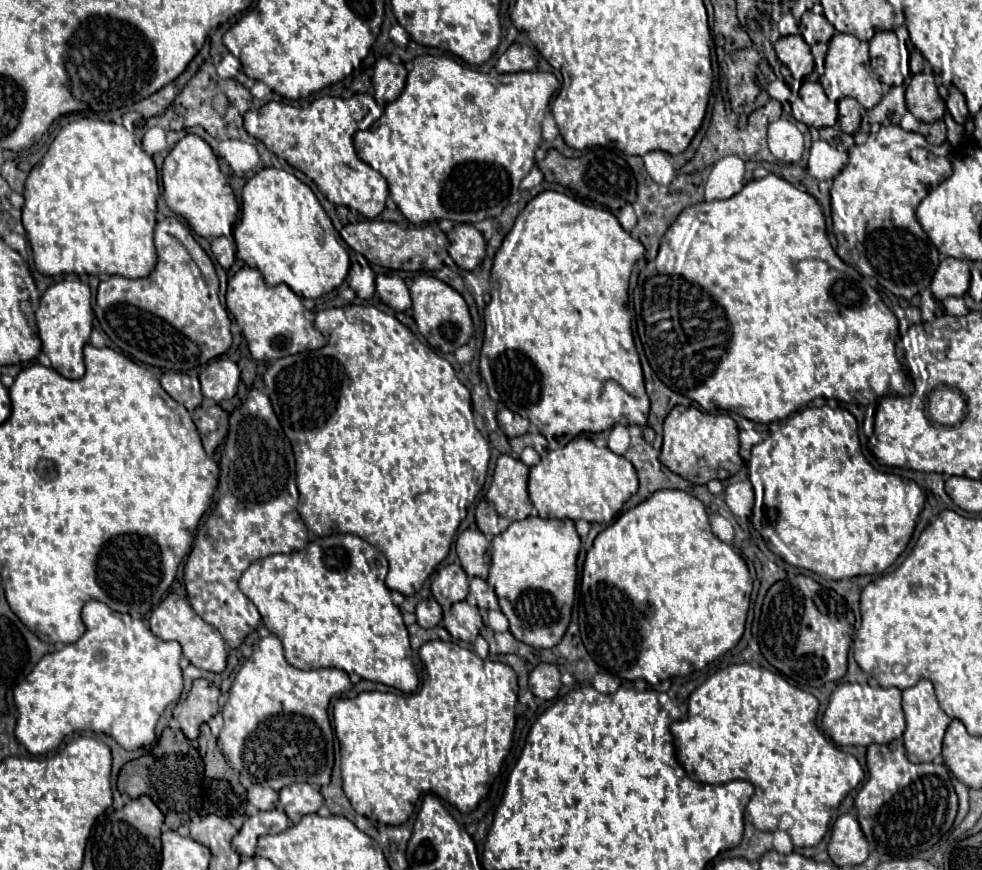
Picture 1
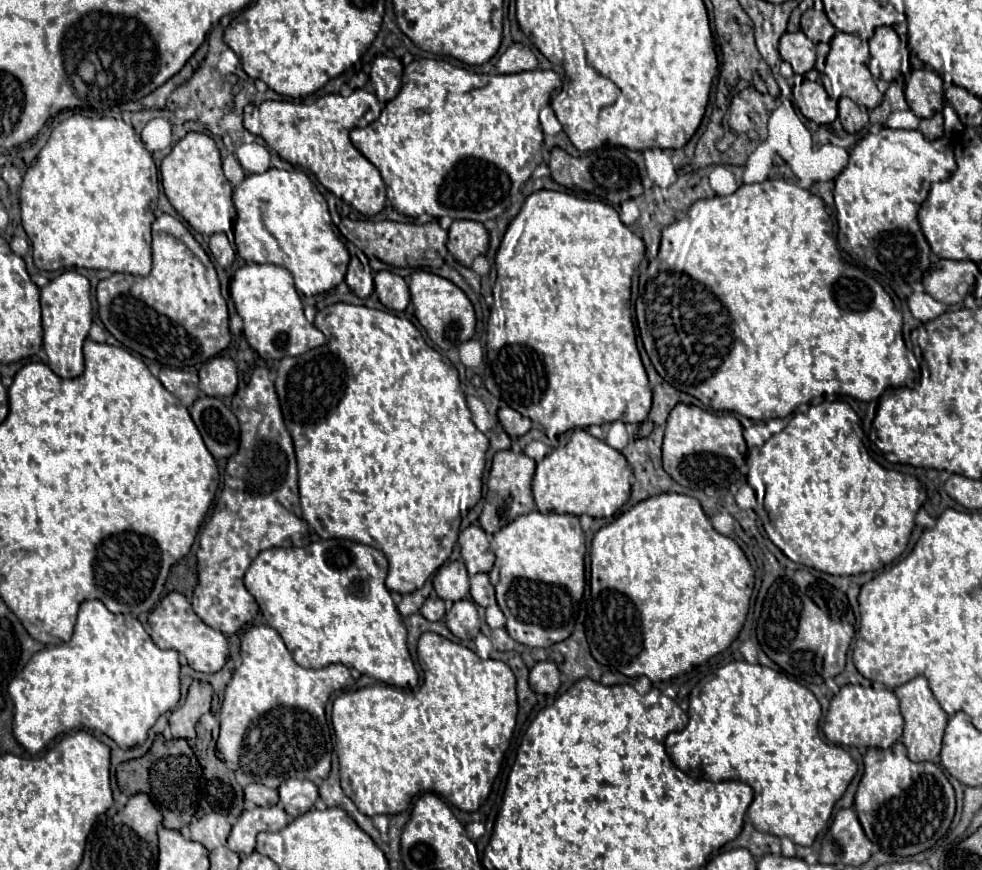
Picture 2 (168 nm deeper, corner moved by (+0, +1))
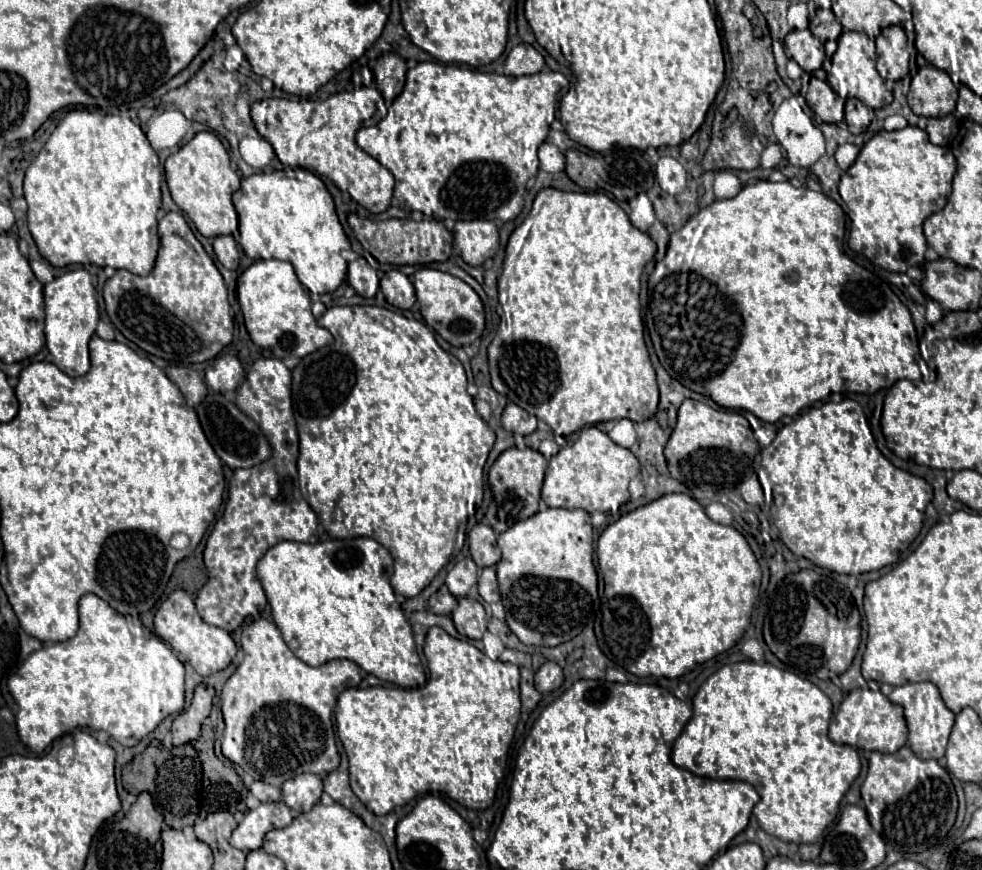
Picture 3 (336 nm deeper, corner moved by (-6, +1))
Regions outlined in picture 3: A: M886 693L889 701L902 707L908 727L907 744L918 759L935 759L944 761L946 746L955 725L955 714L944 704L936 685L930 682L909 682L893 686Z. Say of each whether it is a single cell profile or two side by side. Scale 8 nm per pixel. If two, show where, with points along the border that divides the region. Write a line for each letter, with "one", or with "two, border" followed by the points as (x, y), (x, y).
A: one

